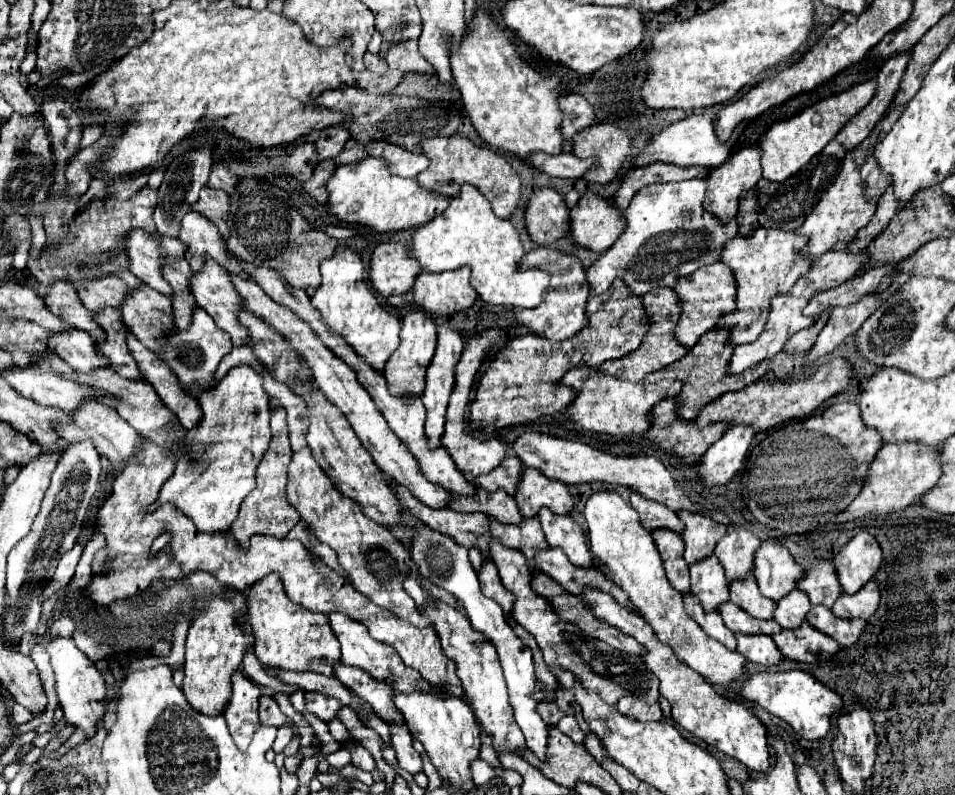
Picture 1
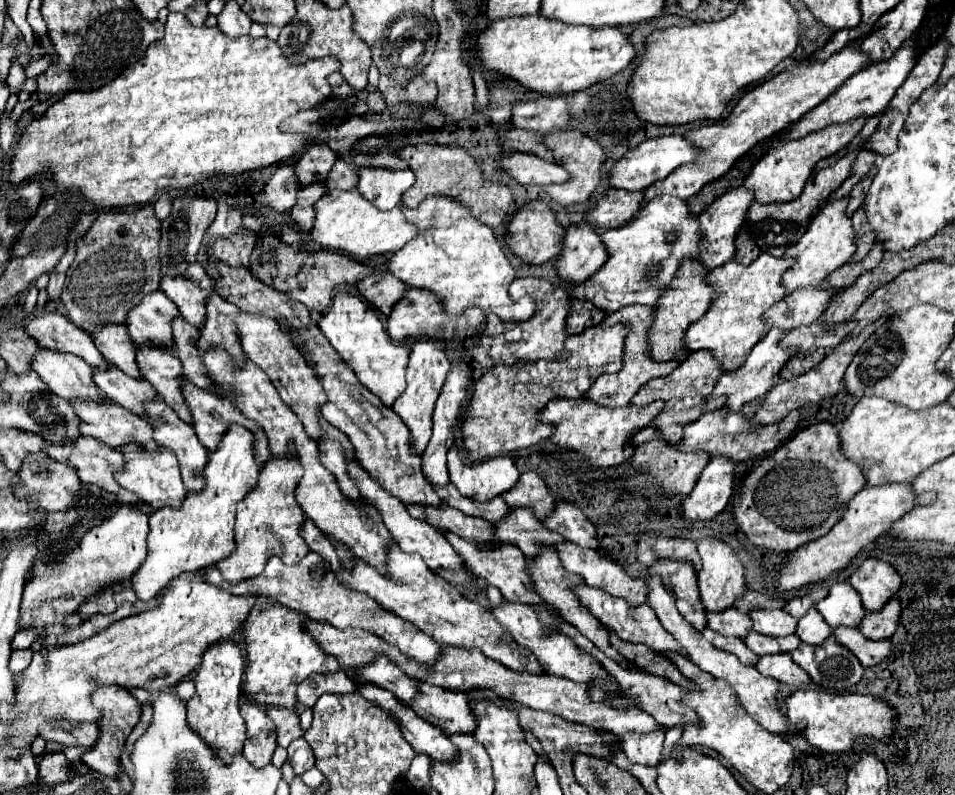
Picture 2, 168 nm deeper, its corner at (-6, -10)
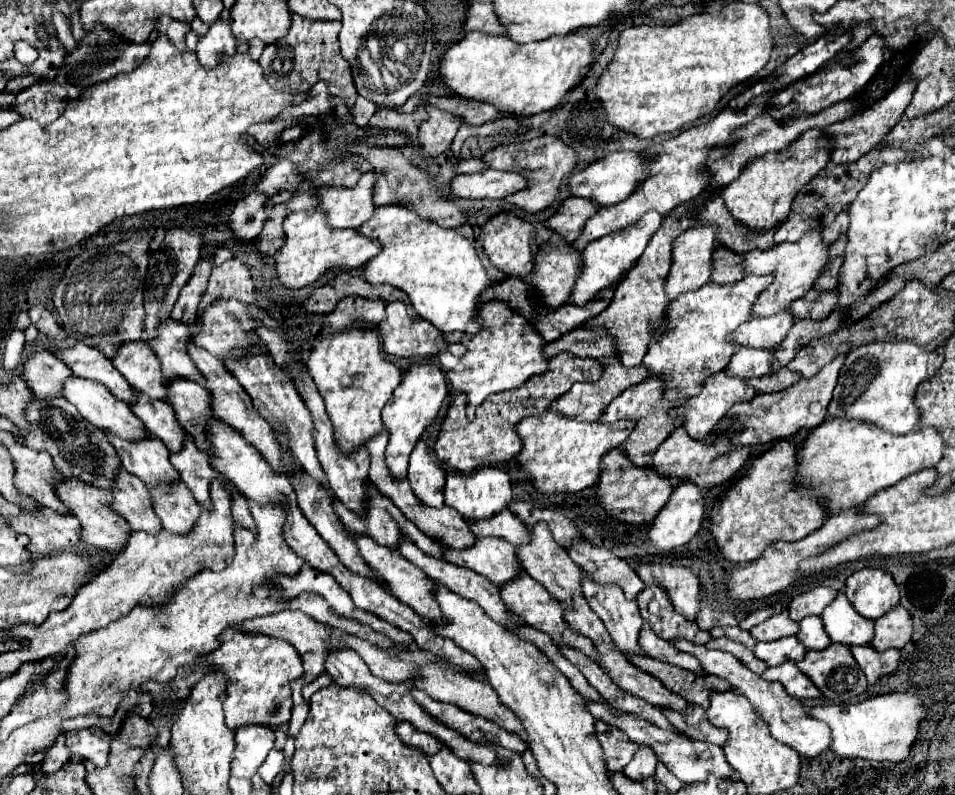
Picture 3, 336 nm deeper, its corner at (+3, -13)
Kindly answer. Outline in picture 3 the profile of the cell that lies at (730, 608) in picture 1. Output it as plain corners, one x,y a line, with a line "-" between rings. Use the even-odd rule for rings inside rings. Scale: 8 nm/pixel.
788,636
782,640
772,640
772,642
758,642
754,648
754,656
760,656
768,666
778,666
786,660
802,660
806,654
806,648
802,642
798,642
796,636

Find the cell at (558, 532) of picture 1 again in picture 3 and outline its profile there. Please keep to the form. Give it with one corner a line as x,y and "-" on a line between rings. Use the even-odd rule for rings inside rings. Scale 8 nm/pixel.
582,578
582,594
586,596
590,608
604,622
612,642
620,650
642,654
638,646
642,616
638,612
636,598
630,600
624,596
622,588
612,584
598,584
592,578

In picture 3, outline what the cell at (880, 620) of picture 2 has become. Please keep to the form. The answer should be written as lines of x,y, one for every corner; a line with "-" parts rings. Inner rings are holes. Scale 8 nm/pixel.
904,606
892,608
880,620
874,620
874,640
870,642
872,648
878,652
886,648
902,648
912,636
912,618

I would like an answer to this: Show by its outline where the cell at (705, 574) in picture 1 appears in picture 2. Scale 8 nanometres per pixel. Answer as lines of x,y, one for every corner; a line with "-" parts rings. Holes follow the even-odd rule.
727,609
727,613
707,613
707,623
709,623
709,629
721,635
739,637
739,639
745,639
753,629
751,617
741,613
739,609

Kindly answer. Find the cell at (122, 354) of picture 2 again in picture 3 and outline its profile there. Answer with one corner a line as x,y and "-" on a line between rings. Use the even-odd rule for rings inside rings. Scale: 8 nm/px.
136,340
130,344
120,344
112,356
112,364
132,388
148,394
150,398
166,400
166,378
162,376
158,358
150,352
146,342

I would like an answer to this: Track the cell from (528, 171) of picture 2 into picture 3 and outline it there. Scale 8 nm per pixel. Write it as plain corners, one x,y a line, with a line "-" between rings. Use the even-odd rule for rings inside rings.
482,170
474,174
462,174
452,180
452,194
458,198
506,198
526,188
526,176
522,172

